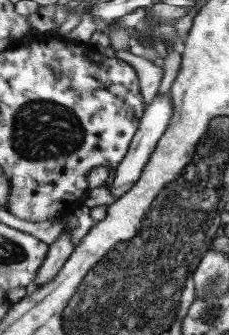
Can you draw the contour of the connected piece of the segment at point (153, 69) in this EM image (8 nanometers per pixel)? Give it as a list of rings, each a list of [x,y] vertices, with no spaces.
[[[114,50],[115,57],[130,63],[137,69],[139,79],[141,82],[141,93],[146,101],[146,105],[150,105],[152,101],[159,95],[159,88],[161,87],[164,72],[164,66],[155,65],[154,63],[133,55],[128,51]]]

